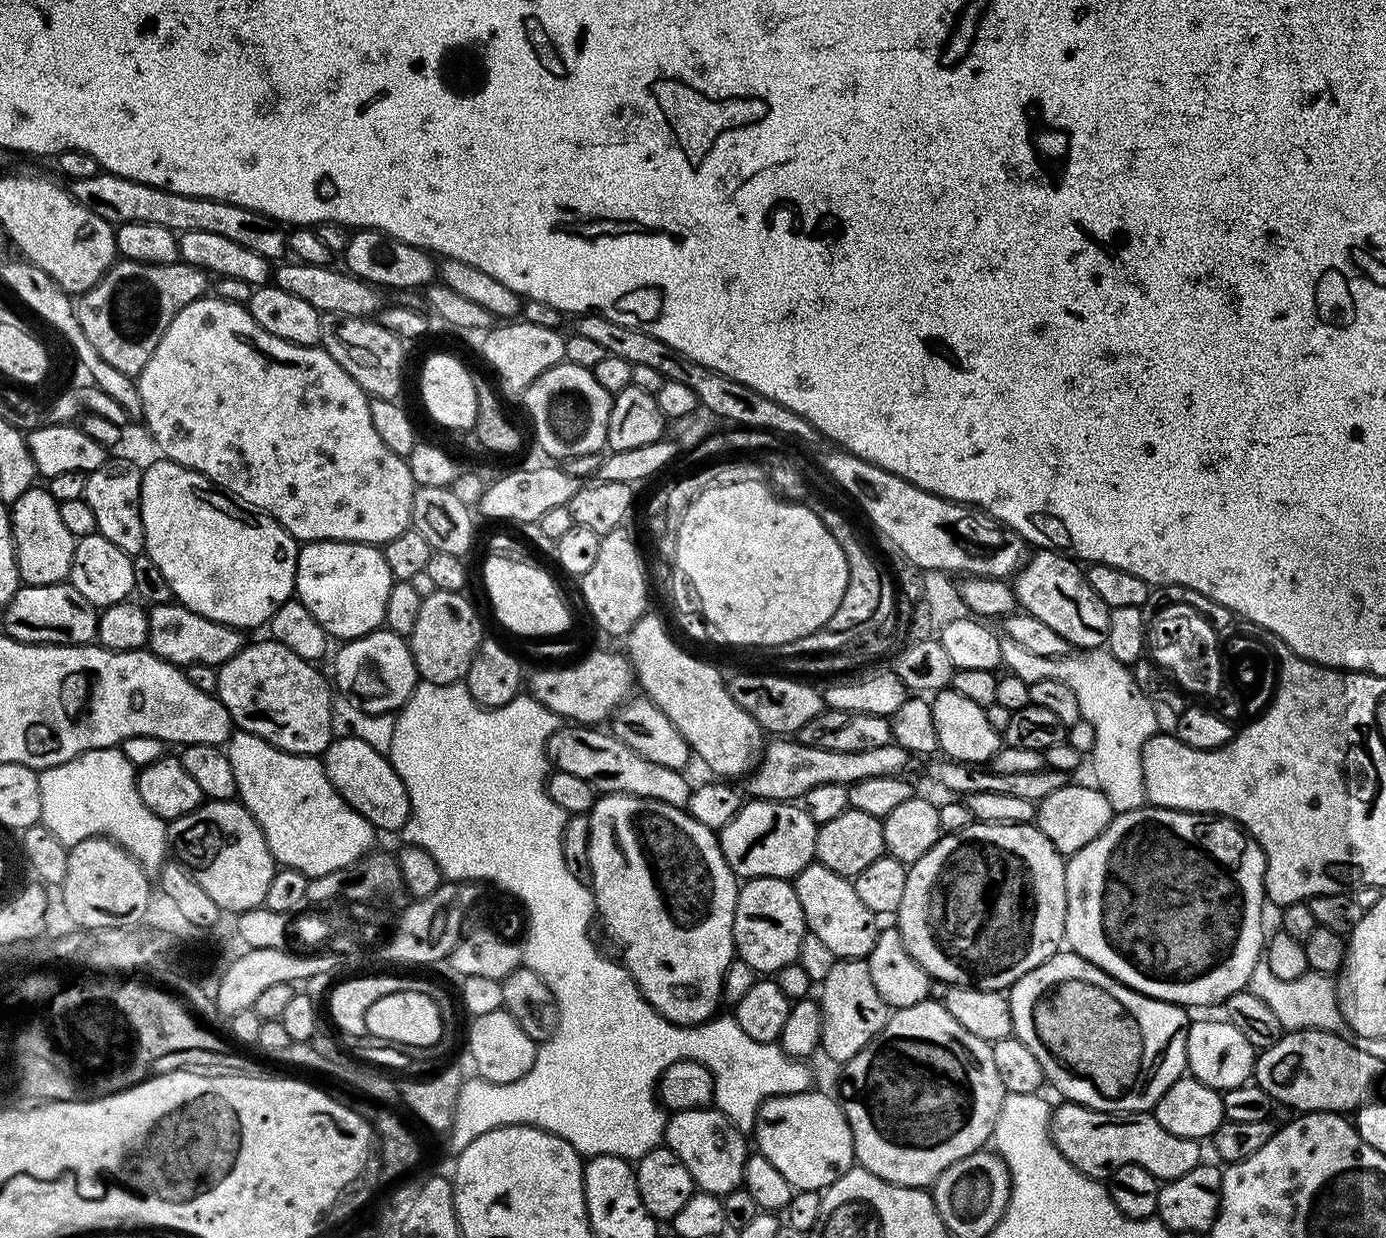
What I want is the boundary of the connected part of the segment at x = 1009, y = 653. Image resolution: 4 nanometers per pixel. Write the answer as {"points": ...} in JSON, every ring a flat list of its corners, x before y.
{"points":[[1001,639,1002,664,1011,675,1033,684,1046,678,1066,682,1078,698,1080,718,1094,726,1094,750,1090,754,1095,783,1106,794,1113,813,1133,812,1145,807,1148,795,1142,778,1142,750,1151,736,1157,735,1156,712,1152,701,1138,690,1132,669,1118,662,1107,650,1084,650,1067,656,1030,654,1018,642]]}

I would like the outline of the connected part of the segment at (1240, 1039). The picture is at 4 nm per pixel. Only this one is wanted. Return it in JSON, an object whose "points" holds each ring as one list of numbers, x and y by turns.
{"points":[[1227,1019,1196,1020,1188,1026,1186,1038,1187,1071,1191,1079,1210,1086,1215,1092,1224,1093,1234,1086,1242,1086,1253,1079,1256,1070,1257,1049,1246,1042,1244,1035]]}

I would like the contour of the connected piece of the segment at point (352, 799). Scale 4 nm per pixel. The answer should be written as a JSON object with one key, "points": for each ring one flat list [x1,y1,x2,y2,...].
{"points":[[336,738,325,750,322,763,334,790,338,790,342,799,354,810,358,810,362,818,372,823,373,828,381,833,399,833,403,829,412,813,412,807,402,778,398,778,385,753,374,750,374,746,366,746,366,742,358,738]]}

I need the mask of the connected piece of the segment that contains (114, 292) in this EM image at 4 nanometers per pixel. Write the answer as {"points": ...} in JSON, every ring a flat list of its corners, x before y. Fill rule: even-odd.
{"points":[[123,258,117,259,116,263,108,269,108,273,91,288,83,293,75,305,78,322,81,323,82,331,90,340,101,358,114,366,114,369,124,372,126,375,135,377,150,362,150,354,162,342,162,334,166,334,166,326,174,322,174,318,190,302,201,299,204,292,209,291,209,277,200,268,195,268,186,263,178,264,143,264]]}

